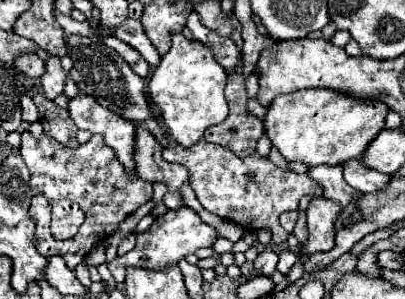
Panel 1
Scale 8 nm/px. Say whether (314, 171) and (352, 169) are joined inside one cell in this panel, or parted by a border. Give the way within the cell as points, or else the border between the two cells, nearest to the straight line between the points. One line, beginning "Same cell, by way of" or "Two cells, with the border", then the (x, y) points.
Two cells, with the border (342, 165), (345, 182), (364, 195)

